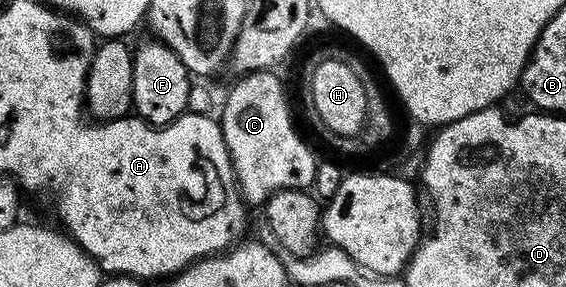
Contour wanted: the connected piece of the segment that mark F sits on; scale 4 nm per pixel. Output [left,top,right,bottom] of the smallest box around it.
[133,39,192,127]

